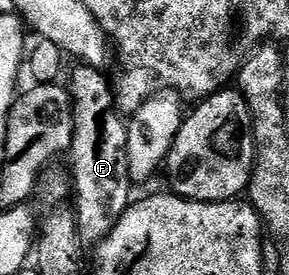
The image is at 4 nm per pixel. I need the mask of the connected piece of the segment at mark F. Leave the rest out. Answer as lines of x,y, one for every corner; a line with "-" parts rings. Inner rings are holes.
73,65
72,79
66,82
66,89
72,96
72,119
74,120
74,136
72,137
72,182
70,190
76,194
76,223
78,236
85,247
95,248
102,239
118,224
121,216
127,212
130,199
133,197
134,183
128,177
128,161
126,160
126,140
128,139
128,123
125,115
116,109
116,96
111,81
103,78
101,71
94,66

